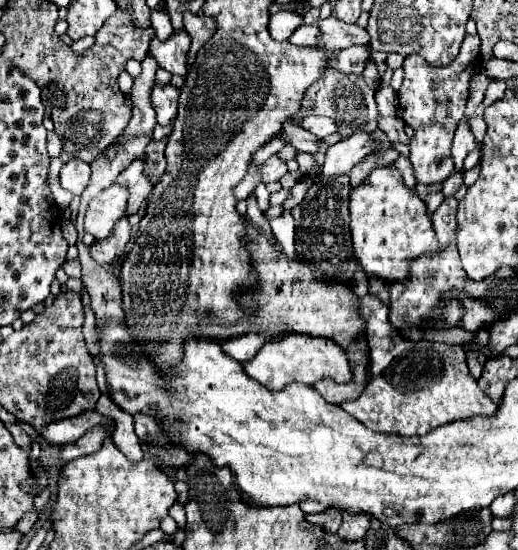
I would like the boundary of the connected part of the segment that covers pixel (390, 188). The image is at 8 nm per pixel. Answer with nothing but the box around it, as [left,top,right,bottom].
[349,166,437,282]

